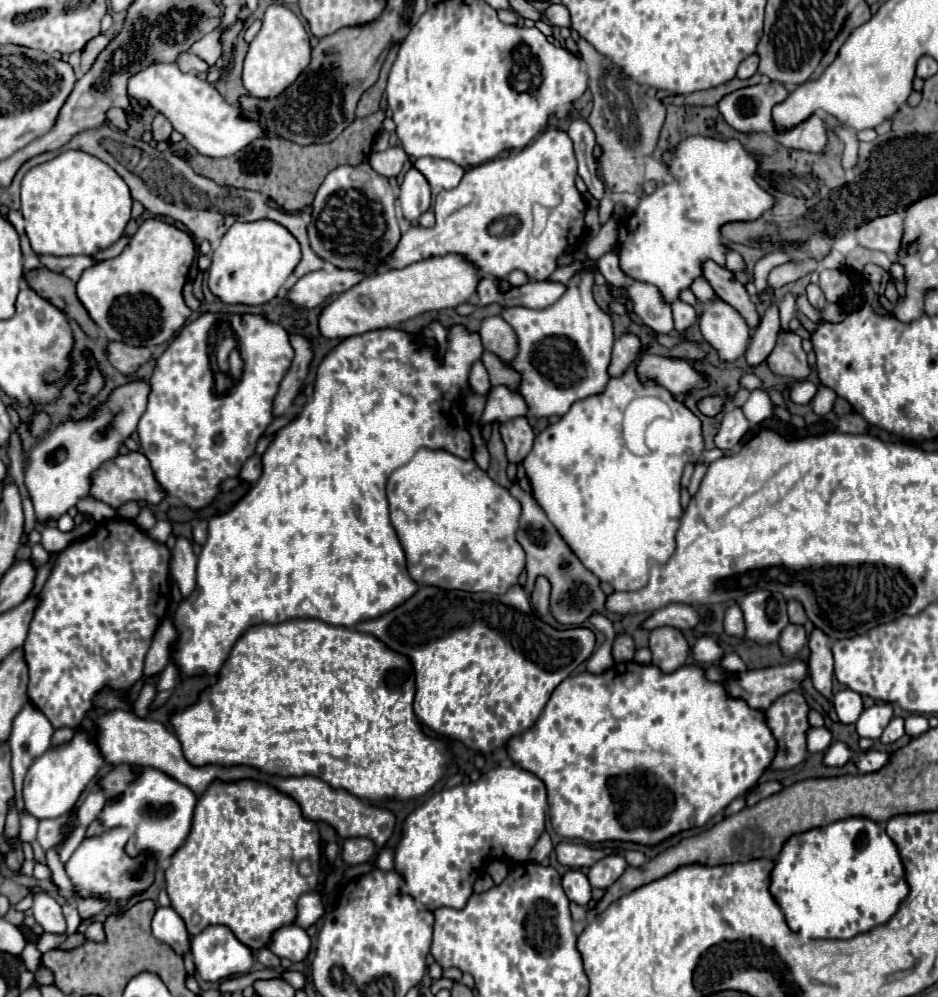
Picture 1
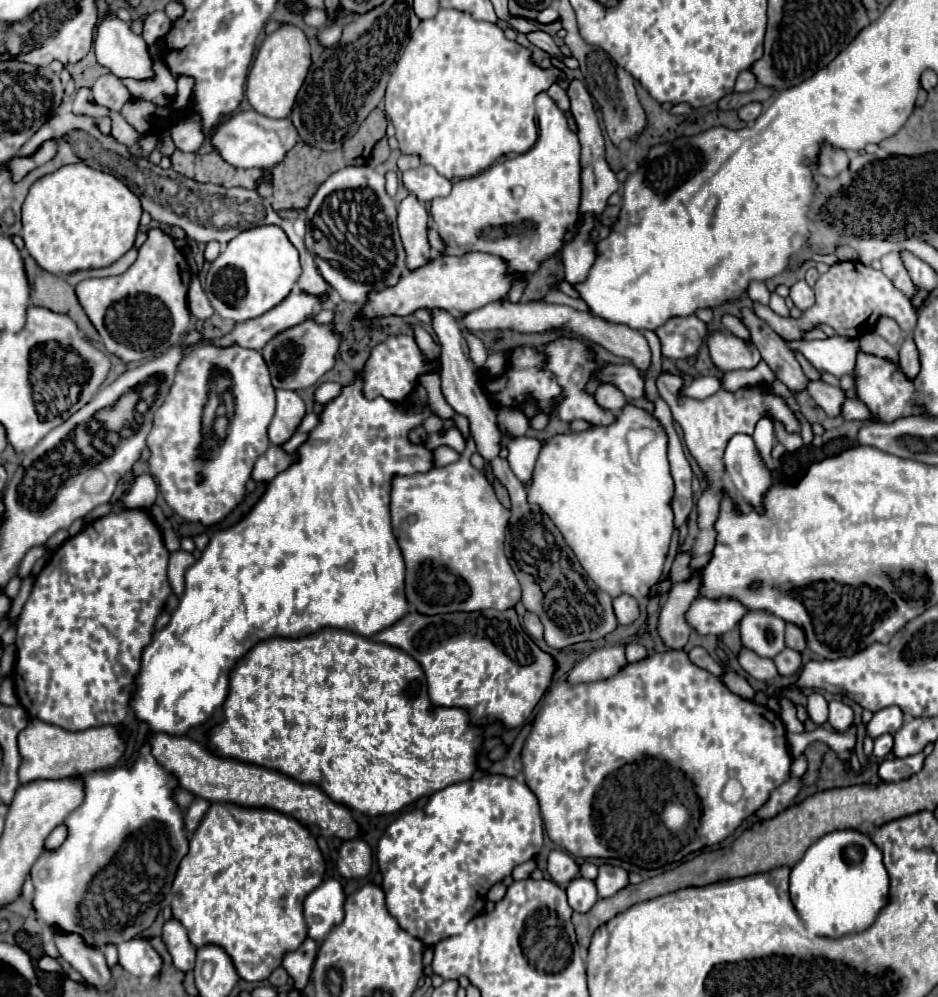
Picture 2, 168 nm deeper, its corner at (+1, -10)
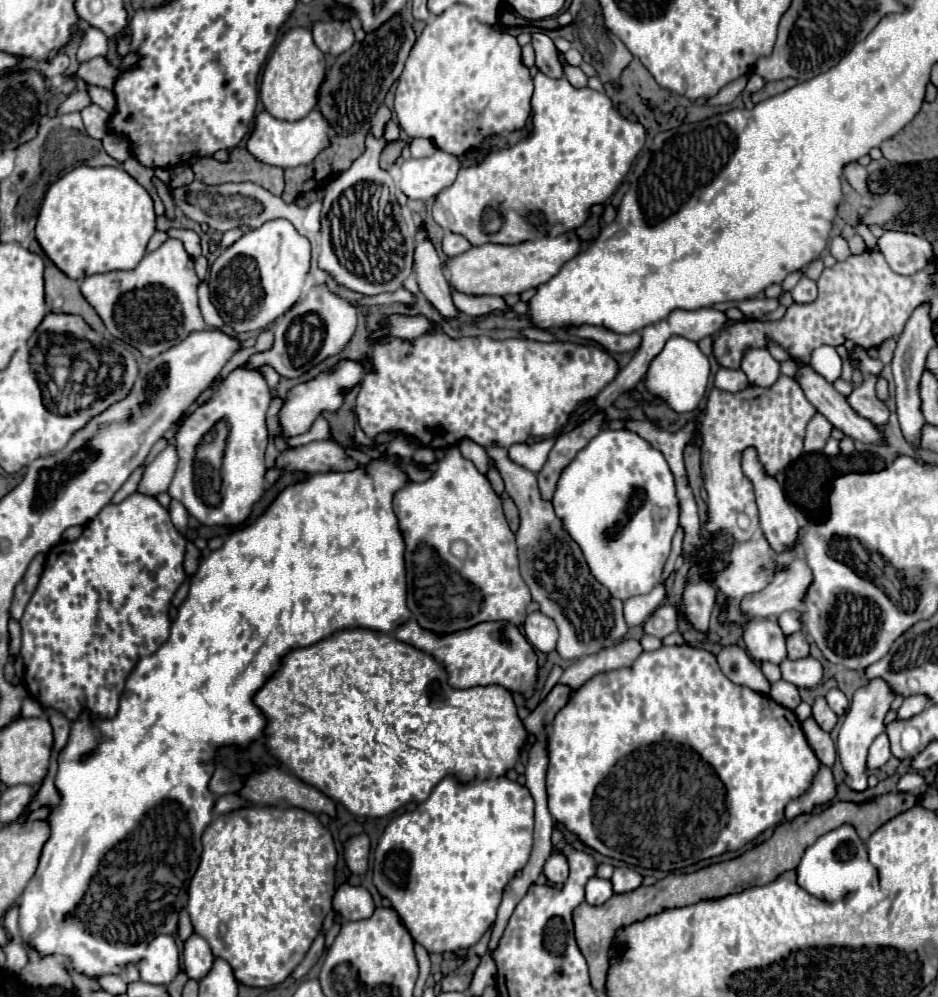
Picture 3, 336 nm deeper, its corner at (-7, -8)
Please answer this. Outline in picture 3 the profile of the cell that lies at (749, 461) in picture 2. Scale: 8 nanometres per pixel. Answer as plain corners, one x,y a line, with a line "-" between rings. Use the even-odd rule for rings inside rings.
746,447
742,453
742,471
744,475
750,479
750,483
754,485
754,493
756,493
756,505
760,511
760,527
764,531
764,537
768,539
770,547
776,553
782,553
786,549
792,547
792,543
798,539
798,529
802,527
804,519
802,513
786,499
780,483
764,469
764,465
758,459
758,451
754,447

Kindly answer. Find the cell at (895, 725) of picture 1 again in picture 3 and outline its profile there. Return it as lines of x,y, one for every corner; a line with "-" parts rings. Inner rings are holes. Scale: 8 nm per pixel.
880,733
868,751
868,769
880,769
890,759
890,741
886,733

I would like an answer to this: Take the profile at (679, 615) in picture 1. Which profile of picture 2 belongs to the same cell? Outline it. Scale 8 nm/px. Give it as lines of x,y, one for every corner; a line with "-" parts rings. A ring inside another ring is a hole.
700,597
686,613
688,623
700,635
722,635
734,629
746,615
746,607
738,599
706,599

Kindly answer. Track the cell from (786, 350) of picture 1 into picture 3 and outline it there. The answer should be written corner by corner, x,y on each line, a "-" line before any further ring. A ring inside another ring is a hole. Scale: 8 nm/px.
874,375
864,379
862,385
854,387
854,391
846,397
846,401
860,417
872,421
874,425
888,421
890,411
886,409
886,405
876,395
876,377

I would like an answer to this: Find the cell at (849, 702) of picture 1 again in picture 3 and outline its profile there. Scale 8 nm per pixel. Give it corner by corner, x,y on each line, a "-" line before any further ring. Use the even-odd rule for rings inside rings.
830,689
828,695
826,695
826,701
830,705
830,709
838,715
838,717
844,717
846,709
848,709
848,699
846,695
840,691
840,689

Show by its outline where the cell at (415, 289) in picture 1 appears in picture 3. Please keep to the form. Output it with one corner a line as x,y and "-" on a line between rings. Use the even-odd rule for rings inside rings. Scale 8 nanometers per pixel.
572,231
558,237
526,241
520,245
488,243
482,247
470,247
466,253
460,253
446,261
448,283
454,291
466,295
514,295
550,281
562,269
562,265
570,261
578,251
580,239

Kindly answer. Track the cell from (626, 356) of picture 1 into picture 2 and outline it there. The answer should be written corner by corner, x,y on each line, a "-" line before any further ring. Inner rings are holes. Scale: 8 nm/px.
600,385
594,393
594,399
602,409
610,409
614,413
620,413
626,405
626,397
614,385

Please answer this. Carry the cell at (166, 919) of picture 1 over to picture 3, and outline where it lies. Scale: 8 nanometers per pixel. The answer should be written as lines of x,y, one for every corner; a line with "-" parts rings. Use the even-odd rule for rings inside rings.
192,933
184,941
184,969
186,969
188,977
200,981
210,971
212,961
214,961
214,955
212,955
208,943
200,935

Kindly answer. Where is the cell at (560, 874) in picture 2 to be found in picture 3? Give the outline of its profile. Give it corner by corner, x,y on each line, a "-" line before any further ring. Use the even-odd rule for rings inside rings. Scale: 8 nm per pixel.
552,853
544,865
544,875
548,877
548,881
552,881
554,885
562,885
568,875
570,875
570,865
566,855
562,853

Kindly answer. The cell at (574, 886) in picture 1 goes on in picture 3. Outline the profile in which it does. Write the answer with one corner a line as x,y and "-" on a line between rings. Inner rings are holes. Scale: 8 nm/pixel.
590,877
586,883
586,903
588,905
602,905
614,895
612,883
608,879

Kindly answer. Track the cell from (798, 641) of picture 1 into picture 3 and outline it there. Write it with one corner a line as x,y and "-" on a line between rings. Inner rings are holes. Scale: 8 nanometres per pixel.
812,657
796,659
796,661
784,659
780,663
780,671
782,671
784,681
788,681
800,689
814,687
822,679
822,665
820,665
820,661
816,661

